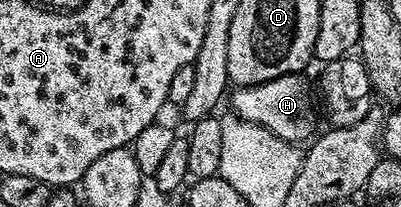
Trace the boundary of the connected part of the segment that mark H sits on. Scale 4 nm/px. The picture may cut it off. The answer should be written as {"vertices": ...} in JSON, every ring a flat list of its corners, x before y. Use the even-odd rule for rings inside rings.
{"vertices":[[287,73,278,79,270,79,266,83,233,88,230,93,230,101,232,97,231,112,250,123,258,123,262,127,266,127,266,131,278,135,278,139,283,141,311,142,317,132,318,109,316,105,312,106,314,89,312,85,308,86,306,78,307,76,298,73]]}

